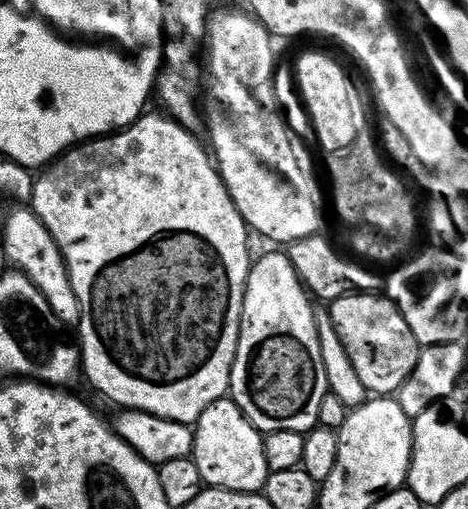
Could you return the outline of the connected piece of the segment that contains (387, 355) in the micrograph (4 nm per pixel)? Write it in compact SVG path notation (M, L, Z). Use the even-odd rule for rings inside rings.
M347 293L337 299L329 300L332 325L344 345L344 353L348 353L348 361L352 361L352 369L356 369L356 377L366 386L367 392L378 397L386 397L397 392L399 385L412 373L416 365L420 345L416 337L412 337L412 329L408 329L408 321L394 304L393 298L382 296L382 293Z

